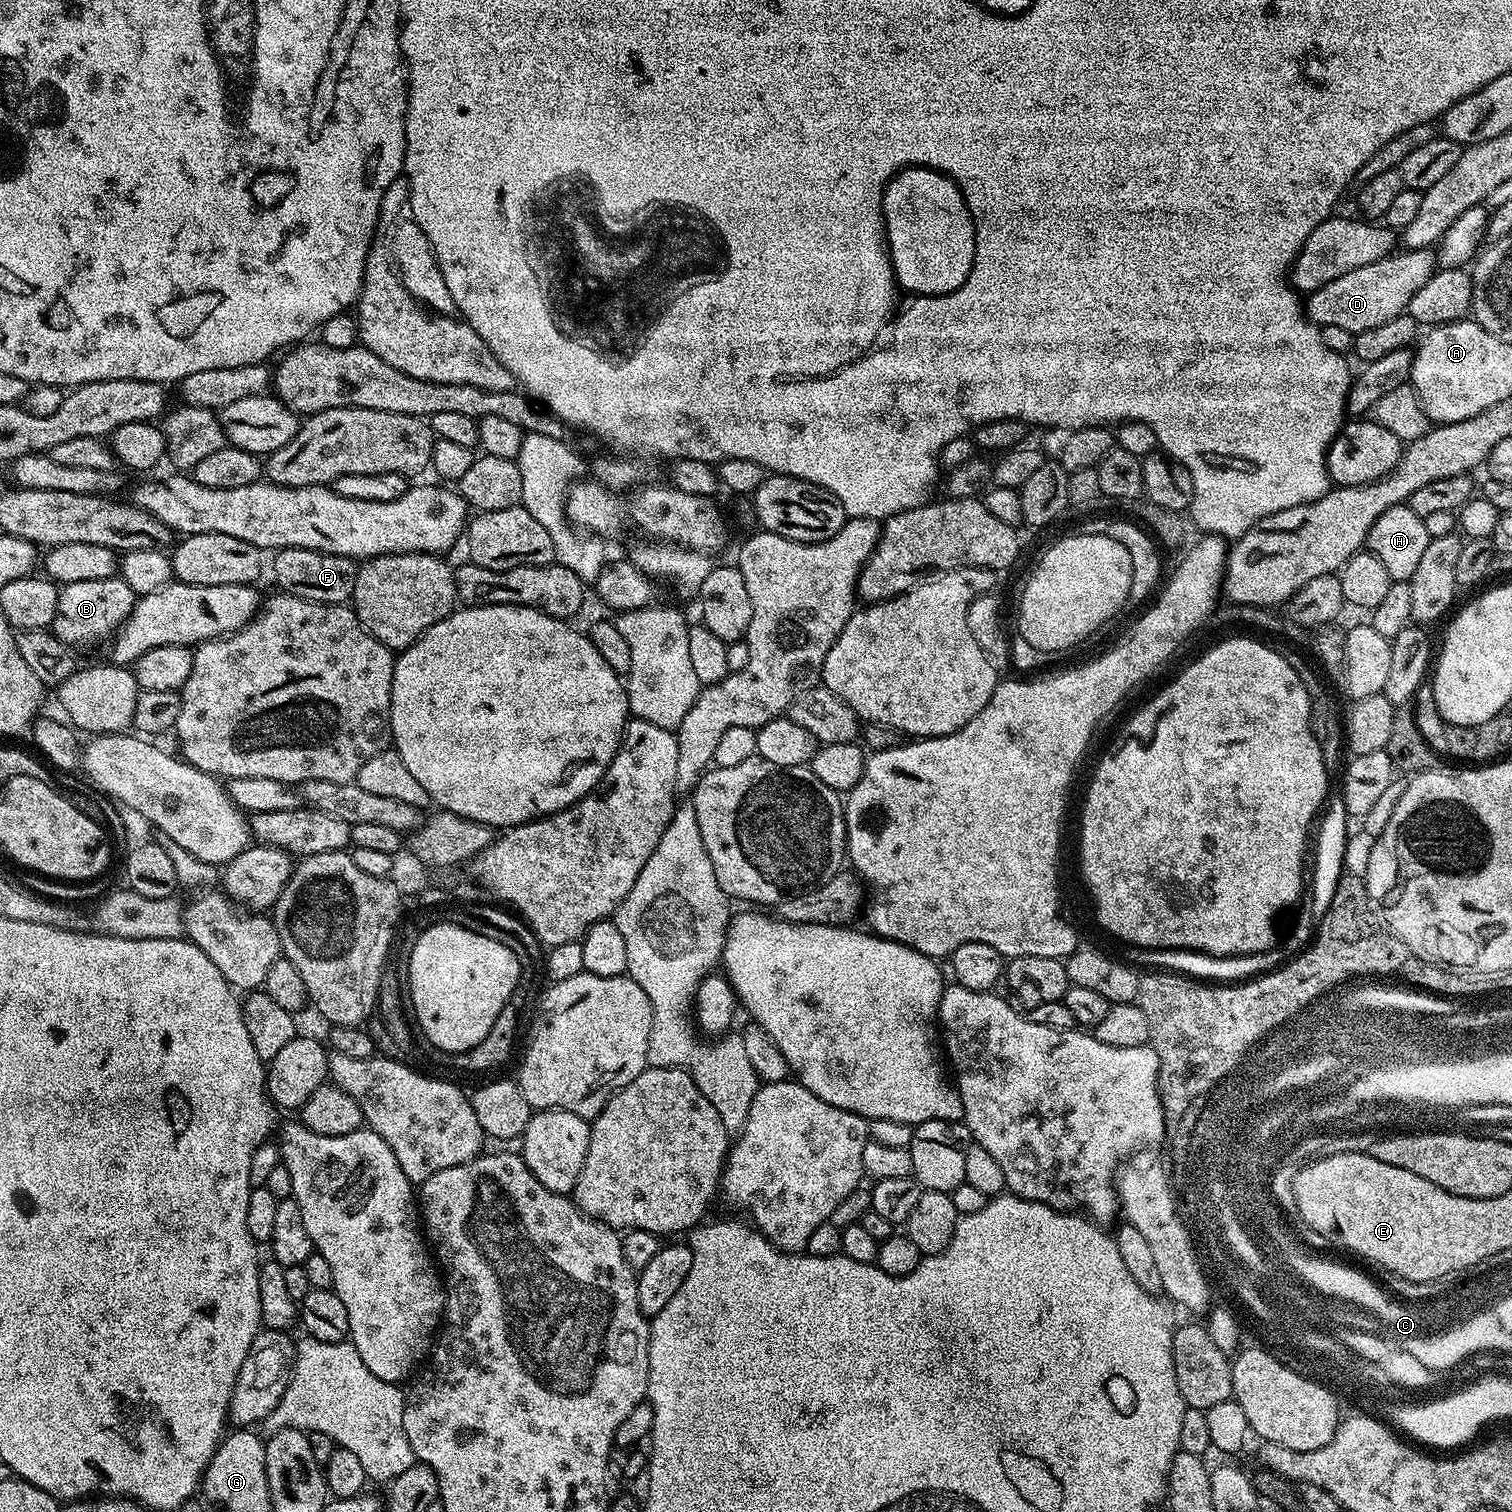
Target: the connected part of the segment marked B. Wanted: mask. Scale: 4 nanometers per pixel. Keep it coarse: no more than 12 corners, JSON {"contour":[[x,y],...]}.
{"contour":[[119,578],[60,588],[51,626],[69,646],[111,637],[137,594]]}

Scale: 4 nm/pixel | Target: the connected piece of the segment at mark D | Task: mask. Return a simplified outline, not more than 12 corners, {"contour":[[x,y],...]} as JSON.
{"contour":[[1397,250],[1307,293],[1320,328],[1353,334],[1405,315],[1437,268]]}

